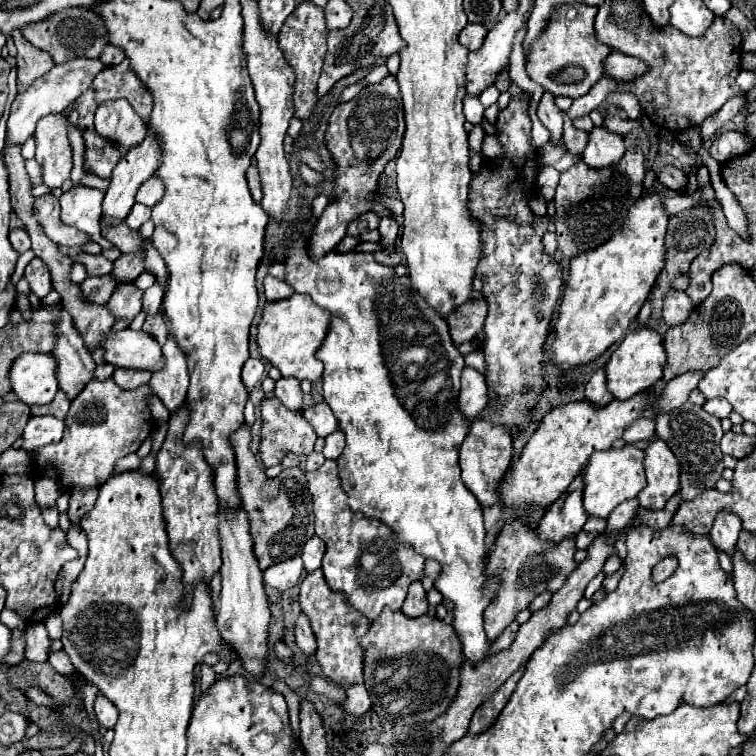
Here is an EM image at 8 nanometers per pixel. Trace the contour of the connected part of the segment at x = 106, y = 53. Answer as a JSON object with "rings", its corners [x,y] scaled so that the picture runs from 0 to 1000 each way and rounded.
{"rings":[[[142,61],[142,63],[136,63],[131,77],[136,79],[139,87],[152,87],[152,85],[157,85],[165,77],[165,71],[155,61]]]}

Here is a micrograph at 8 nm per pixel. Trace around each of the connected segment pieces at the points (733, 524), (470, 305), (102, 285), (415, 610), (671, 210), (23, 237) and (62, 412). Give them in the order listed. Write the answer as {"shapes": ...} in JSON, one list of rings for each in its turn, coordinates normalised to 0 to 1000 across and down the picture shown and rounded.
{"shapes":[[[[954,677],[940,698],[938,712],[948,728],[956,728],[956,730],[962,730],[962,735],[970,735],[978,704],[980,704],[978,683],[972,683],[967,677]]],[[[618,397],[618,402],[610,402],[597,418],[591,418],[594,439],[599,447],[599,455],[607,458],[623,447],[628,447],[642,429],[644,418],[644,399],[636,397]]],[[[139,362],[139,365],[120,365],[107,376],[110,392],[123,399],[123,402],[142,402],[142,397],[147,394],[149,384],[155,378],[152,365]]],[[[557,770],[544,772],[541,786],[538,786],[536,796],[533,796],[530,810],[533,810],[533,812],[538,812],[538,815],[544,815],[544,817],[552,817],[552,815],[565,812],[565,804],[567,804],[567,796],[565,796],[565,783],[560,780]]],[[[926,249],[914,258],[898,257],[892,261],[878,262],[877,272],[881,283],[886,287],[902,280],[903,278],[917,274],[922,269],[925,259],[927,259]]],[[[28,302],[15,304],[15,307],[12,307],[12,317],[15,317],[15,323],[20,325],[20,331],[22,331],[25,336],[30,336],[30,333],[36,333],[36,331],[41,328],[41,315],[38,315],[36,307],[28,304]]],[[[78,516],[75,524],[73,524],[73,529],[67,534],[62,534],[62,537],[41,537],[41,548],[44,550],[67,548],[67,550],[83,556],[89,550],[89,545],[91,545],[91,534],[94,534],[94,529],[89,526],[89,521],[83,516]]]]}

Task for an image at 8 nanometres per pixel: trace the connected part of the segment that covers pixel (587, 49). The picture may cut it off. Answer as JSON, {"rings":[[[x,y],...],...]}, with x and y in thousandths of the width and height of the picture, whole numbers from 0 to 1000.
{"rings":[[[769,3],[761,5],[739,5],[718,40],[718,48],[702,58],[694,93],[700,103],[716,111],[731,127],[753,127],[766,130],[774,127],[784,111],[798,101],[798,79],[808,69],[800,58],[795,58],[787,48],[784,26],[790,19],[790,8],[776,8]]]}

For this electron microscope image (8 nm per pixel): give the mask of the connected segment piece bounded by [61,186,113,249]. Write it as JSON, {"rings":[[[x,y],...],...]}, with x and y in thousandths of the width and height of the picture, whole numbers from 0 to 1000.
{"rings":[[[97,246],[91,254],[81,259],[81,291],[89,299],[99,299],[102,304],[120,312],[136,329],[149,325],[134,312],[134,267],[139,254],[115,246]]]}

